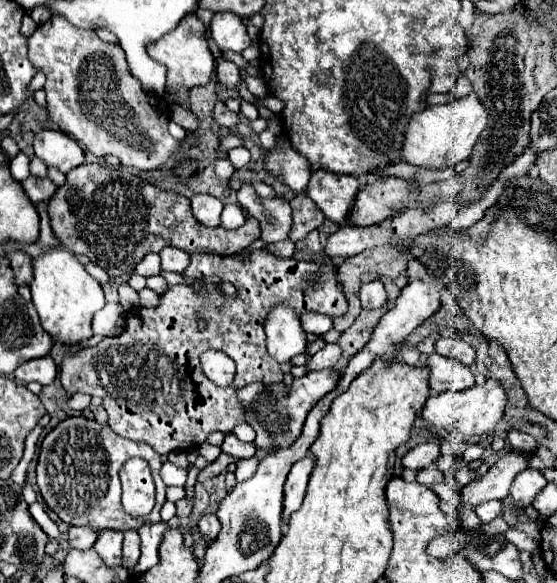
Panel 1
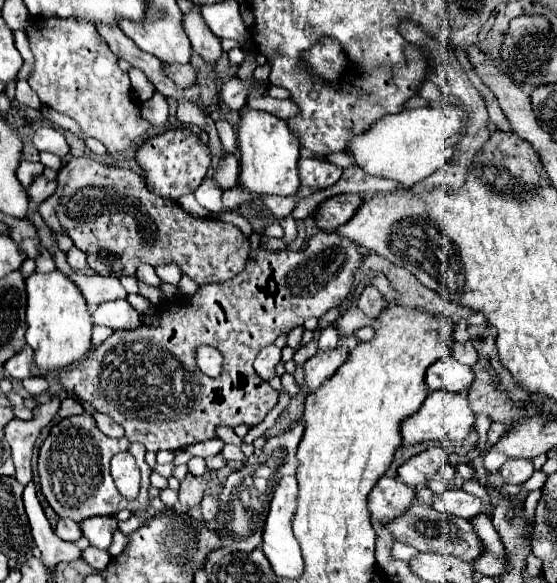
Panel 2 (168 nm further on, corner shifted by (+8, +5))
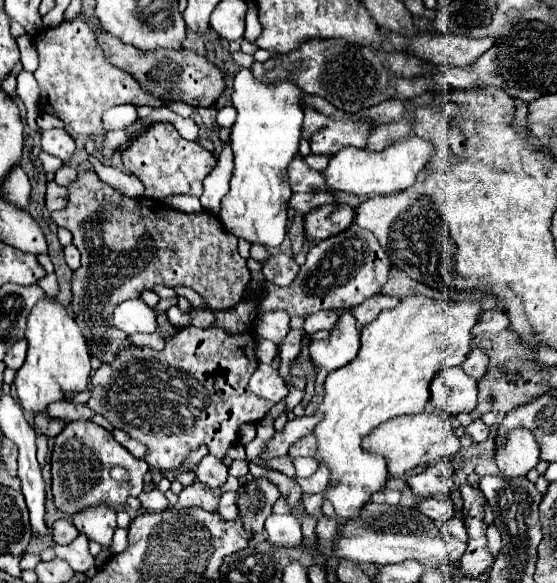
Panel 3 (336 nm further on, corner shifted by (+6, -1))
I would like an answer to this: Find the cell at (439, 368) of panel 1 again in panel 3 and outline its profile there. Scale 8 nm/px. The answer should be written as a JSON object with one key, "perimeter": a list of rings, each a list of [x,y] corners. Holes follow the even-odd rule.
{"perimeter":[[[443,368],[431,382],[431,400],[445,414],[471,412],[477,404],[477,382],[461,368]]]}

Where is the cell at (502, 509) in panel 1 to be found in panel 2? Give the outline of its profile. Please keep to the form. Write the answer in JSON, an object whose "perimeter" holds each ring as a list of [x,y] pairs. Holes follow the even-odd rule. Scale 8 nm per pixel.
{"perimeter":[[[445,490],[445,494],[433,498],[433,506],[439,512],[453,514],[467,520],[481,512],[481,500],[463,490]]]}

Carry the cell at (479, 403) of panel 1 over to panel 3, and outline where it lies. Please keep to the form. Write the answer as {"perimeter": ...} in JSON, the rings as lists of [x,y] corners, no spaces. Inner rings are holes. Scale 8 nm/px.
{"perimeter":[[[429,408],[421,414],[399,416],[399,418],[393,418],[389,422],[381,424],[379,428],[375,428],[375,432],[367,440],[363,440],[363,446],[371,452],[383,454],[389,464],[389,478],[395,478],[395,476],[401,476],[401,474],[413,470],[419,464],[431,462],[435,458],[453,456],[461,448],[461,442],[451,424],[451,418],[441,416],[441,412],[437,408]]]}

